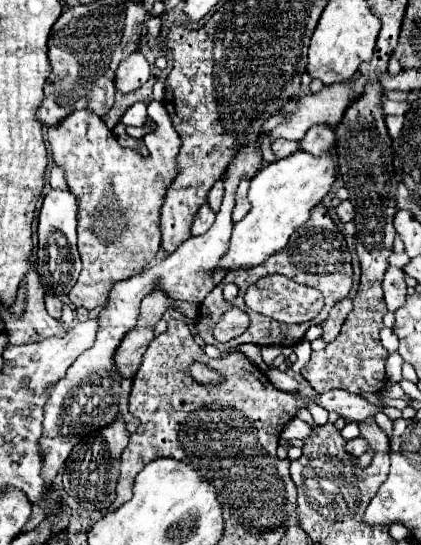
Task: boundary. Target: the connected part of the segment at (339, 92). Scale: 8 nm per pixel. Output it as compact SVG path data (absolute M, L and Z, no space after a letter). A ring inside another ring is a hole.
M360 77L354 83L354 89L346 87L344 83L338 83L332 87L324 87L316 95L310 93L302 97L300 103L288 101L282 109L282 113L288 115L288 121L272 131L272 139L284 137L284 139L300 141L306 135L306 131L316 123L336 125L344 115L346 107L350 105L352 97L358 97L362 87L364 87L364 77Z

